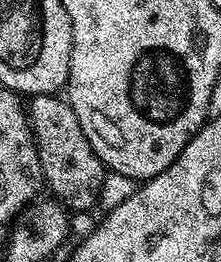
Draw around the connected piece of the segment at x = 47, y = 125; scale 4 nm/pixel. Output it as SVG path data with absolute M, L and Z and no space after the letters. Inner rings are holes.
M40 93L29 101L29 120L35 134L35 144L39 151L39 163L43 167L46 184L56 198L68 210L91 209L100 204L100 193L105 176L105 166L93 151L73 107L59 95Z

